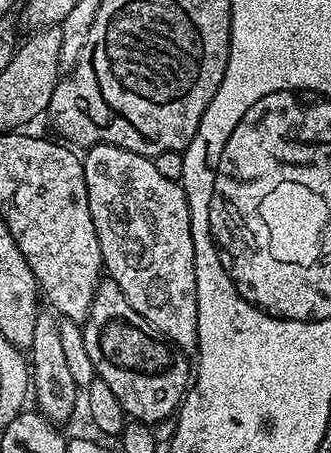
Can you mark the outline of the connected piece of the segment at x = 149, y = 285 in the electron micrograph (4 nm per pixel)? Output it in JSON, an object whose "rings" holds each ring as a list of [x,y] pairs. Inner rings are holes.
{"rings":[[[115,145],[88,147],[84,153],[82,163],[83,171],[85,172],[87,195],[89,196],[89,212],[93,217],[93,228],[97,232],[97,240],[101,244],[103,265],[110,281],[119,285],[125,300],[129,300],[129,304],[133,304],[133,308],[137,308],[137,312],[141,312],[141,316],[145,316],[145,320],[149,320],[151,327],[162,338],[166,338],[168,343],[174,344],[180,351],[182,351],[181,349],[194,351],[199,344],[197,340],[197,272],[195,271],[191,213],[188,208],[187,194],[184,192],[182,185],[179,182],[166,180],[165,176],[157,171],[152,159],[143,157],[139,153],[129,152],[127,149],[117,148]]]}

